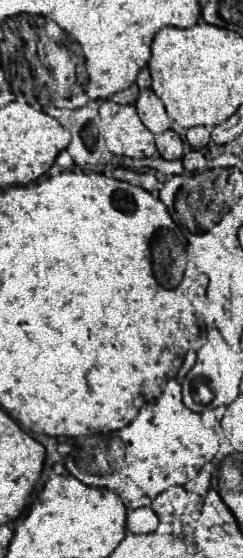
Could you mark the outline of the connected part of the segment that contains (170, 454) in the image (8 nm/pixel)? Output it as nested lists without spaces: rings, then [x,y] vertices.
[[[170,379],[160,397],[156,397],[156,401],[152,403],[142,405],[138,417],[124,429],[112,433],[90,433],[82,439],[76,439],[68,455],[64,455],[64,469],[88,487],[100,487],[118,493],[126,509],[138,509],[150,507],[150,503],[170,485],[184,485],[186,481],[196,477],[198,471],[218,453],[218,445],[220,439],[214,433],[214,429],[206,429],[200,423],[200,417],[182,403],[178,379]]]

